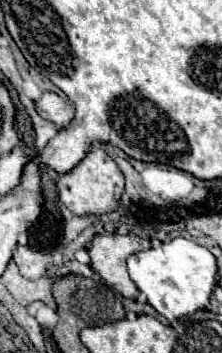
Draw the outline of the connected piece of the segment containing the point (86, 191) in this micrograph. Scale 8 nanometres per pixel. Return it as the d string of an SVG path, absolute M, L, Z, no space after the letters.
M92 145L90 153L70 173L58 175L56 185L60 203L74 215L104 215L118 209L118 199L124 191L124 175L100 145Z

